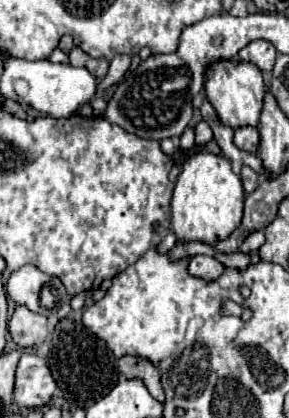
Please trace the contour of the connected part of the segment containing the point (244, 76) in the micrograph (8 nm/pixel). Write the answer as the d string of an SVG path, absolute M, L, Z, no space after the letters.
M218 59L206 67L204 91L224 125L230 125L232 129L238 125L258 125L258 113L262 111L266 83L262 79L262 71L256 65L238 59Z

